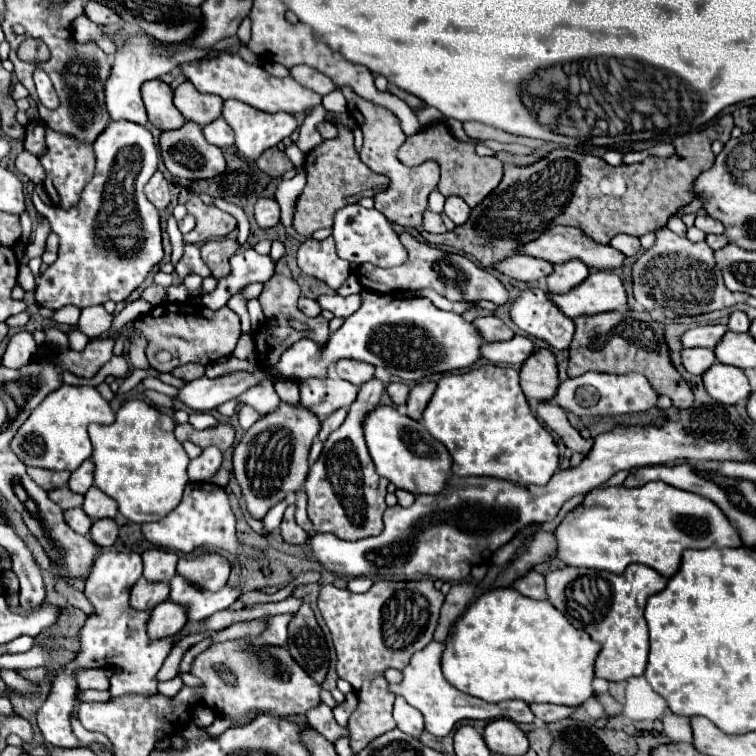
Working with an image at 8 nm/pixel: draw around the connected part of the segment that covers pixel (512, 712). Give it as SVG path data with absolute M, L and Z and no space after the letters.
M429 642L423 650L419 650L411 662L403 670L403 682L397 686L389 686L393 694L401 694L413 708L417 708L425 718L425 730L429 730L433 736L447 736L453 726L459 720L471 718L471 720L495 720L495 718L507 718L513 722L535 722L535 714L531 714L531 708L525 702L511 700L511 702L483 702L481 698L471 698L463 692L459 692L455 686L451 686L443 674L441 674L441 652L445 650L445 644L441 642Z

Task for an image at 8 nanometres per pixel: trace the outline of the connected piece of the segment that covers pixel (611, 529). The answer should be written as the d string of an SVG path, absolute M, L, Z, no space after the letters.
M647 482L639 488L601 486L583 496L583 502L569 510L553 530L557 548L555 560L567 566L583 566L623 574L633 564L645 564L661 576L673 576L685 548L725 548L741 546L741 538L725 514L707 498L667 486L665 482Z

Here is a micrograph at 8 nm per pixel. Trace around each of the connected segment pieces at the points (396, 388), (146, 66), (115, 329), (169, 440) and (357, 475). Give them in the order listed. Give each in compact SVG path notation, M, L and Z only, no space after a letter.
M397 382L397 384L389 384L387 386L387 394L389 394L389 398L393 400L393 404L405 404L405 400L407 400L407 396L409 396L409 386L407 384L403 384L403 382Z
M139 32L131 40L127 40L123 46L117 48L111 74L105 82L105 104L107 104L107 112L113 120L131 120L137 124L147 124L145 106L143 106L141 94L139 94L141 84L171 72L175 66L179 66L183 62L199 60L207 54L203 50L183 50L183 48L175 48L175 52L173 52L173 46L171 46L171 52L159 52L159 50L153 50L149 40L151 40L151 36Z
M142 298L128 302L124 309L114 318L110 328L111 331L114 335L119 334L127 322L144 317L149 314L152 309L153 306Z
M143 400L125 402L117 410L115 422L109 426L89 426L95 486L111 496L119 506L119 514L135 524L165 518L179 504L183 488L189 482L189 456L183 444L175 438L173 428L175 420L169 414L159 412Z
M371 378L361 384L355 402L349 406L345 422L329 434L319 460L309 468L309 476L305 480L307 514L315 532L333 532L341 540L361 540L367 536L377 536L383 530L381 516L387 508L385 494L389 482L377 474L361 430L365 414L379 404L383 390L385 386L379 378Z

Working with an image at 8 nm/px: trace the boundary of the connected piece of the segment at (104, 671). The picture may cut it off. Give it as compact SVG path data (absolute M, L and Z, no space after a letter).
M97 668L97 670L77 670L75 680L79 690L95 688L95 690L107 690L109 688L109 678L111 678L109 668Z

